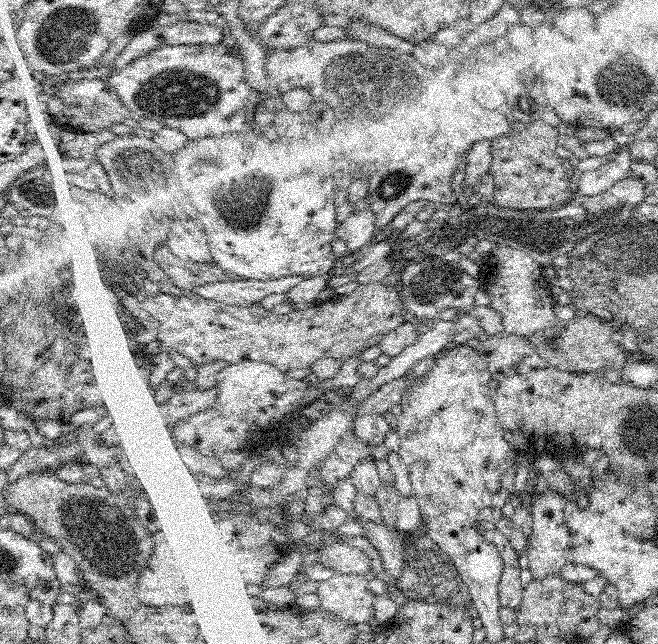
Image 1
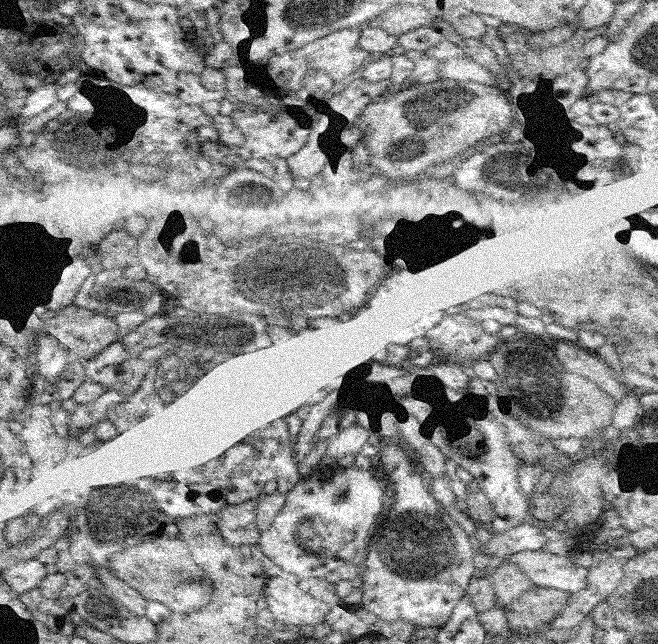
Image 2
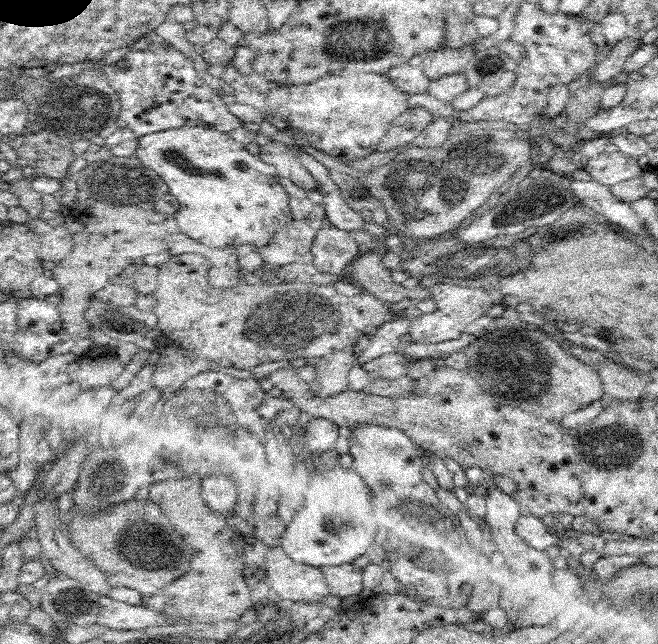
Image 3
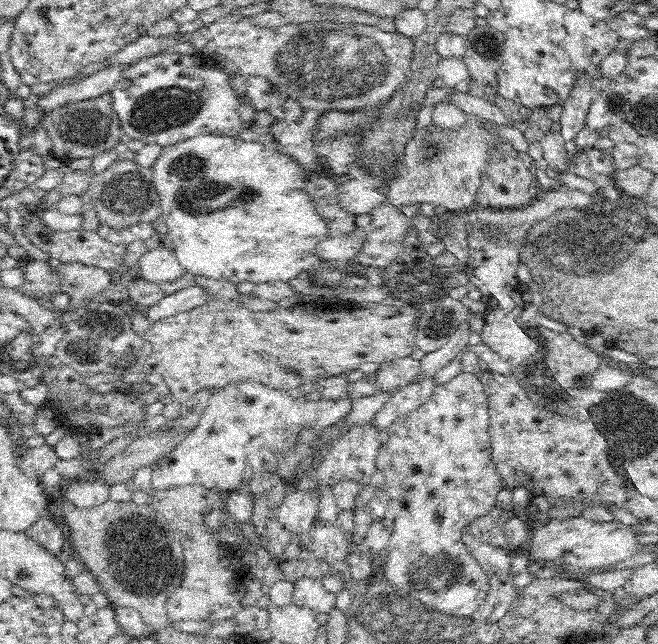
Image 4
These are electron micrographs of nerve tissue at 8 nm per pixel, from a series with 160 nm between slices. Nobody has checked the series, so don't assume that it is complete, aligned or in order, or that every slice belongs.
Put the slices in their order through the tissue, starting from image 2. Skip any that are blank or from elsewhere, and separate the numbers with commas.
2, 3, 4, 1

